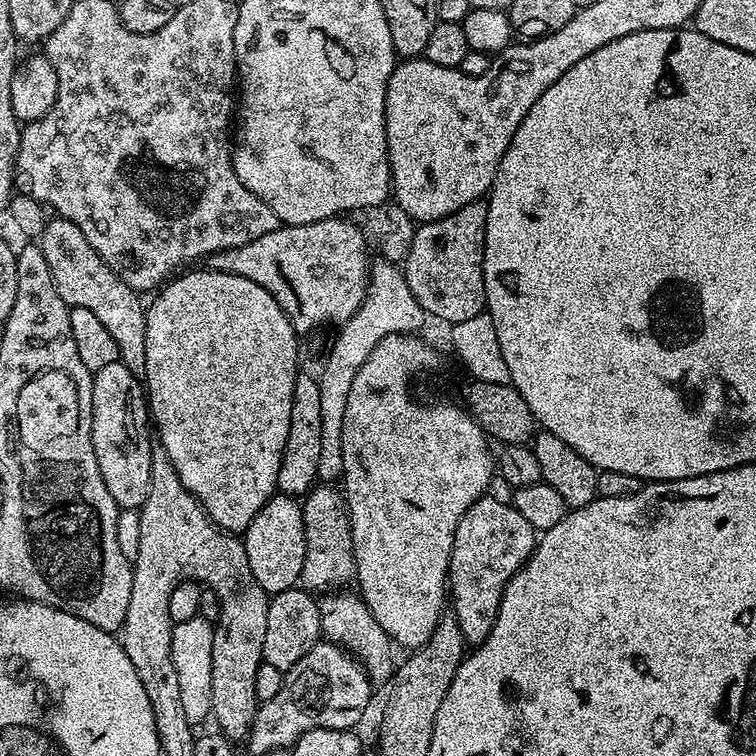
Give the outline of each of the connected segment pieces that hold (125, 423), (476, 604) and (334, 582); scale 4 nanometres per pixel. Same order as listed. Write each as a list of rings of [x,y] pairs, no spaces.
[[[122,363],[102,366],[102,370],[93,375],[92,441],[94,458],[98,458],[98,470],[116,505],[122,510],[143,508],[146,494],[150,490],[154,436],[150,431],[146,389],[135,374]]]
[[[492,494],[481,496],[474,502],[474,506],[470,506],[470,510],[466,510],[466,514],[462,514],[458,530],[454,534],[454,546],[448,563],[448,584],[451,603],[452,600],[456,603],[454,615],[460,622],[465,645],[481,644],[490,634],[498,618],[504,588],[510,582],[512,575],[524,567],[525,562],[531,558],[532,551],[536,549],[537,539],[536,529],[530,526],[530,522],[527,522],[516,508],[509,501],[502,502],[492,497]]]
[[[332,486],[313,487],[303,497],[304,533],[306,534],[306,558],[302,562],[300,584],[305,589],[340,590],[343,584],[352,584],[356,579],[356,559],[352,541],[352,523],[348,517],[348,506],[339,491]]]

